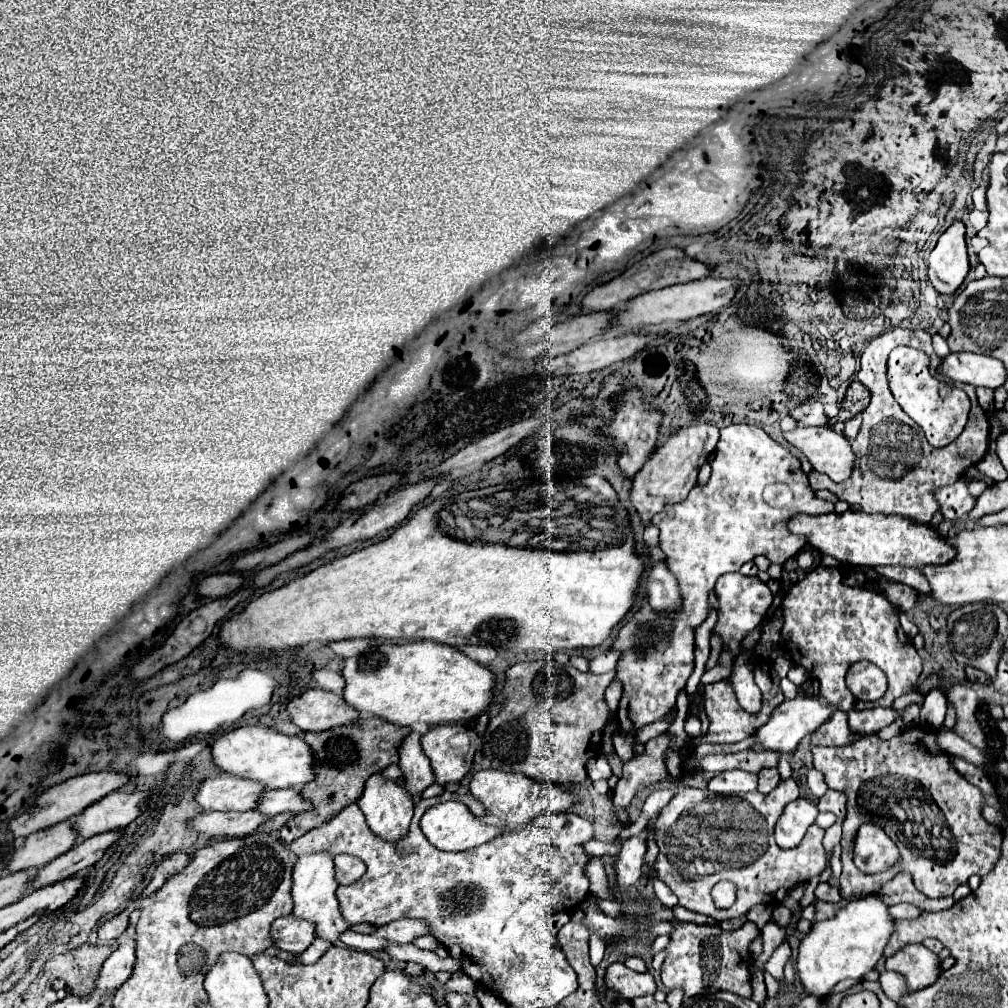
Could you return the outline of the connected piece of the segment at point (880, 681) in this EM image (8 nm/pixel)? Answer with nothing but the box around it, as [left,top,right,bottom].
[846,660,886,702]

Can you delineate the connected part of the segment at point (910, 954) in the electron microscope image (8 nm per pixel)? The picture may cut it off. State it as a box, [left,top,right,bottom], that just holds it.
[886,944,940,992]

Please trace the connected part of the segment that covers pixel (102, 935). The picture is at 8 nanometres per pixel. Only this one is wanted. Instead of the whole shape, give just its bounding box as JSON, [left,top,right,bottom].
[98,908,130,942]

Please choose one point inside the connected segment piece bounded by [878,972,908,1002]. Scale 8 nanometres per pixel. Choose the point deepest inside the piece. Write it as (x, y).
(887, 980)

